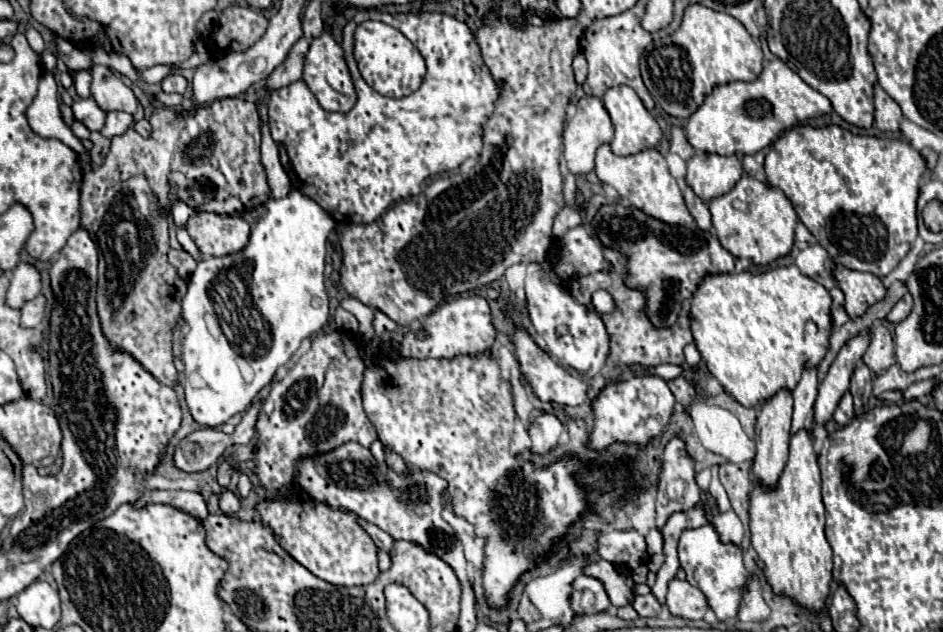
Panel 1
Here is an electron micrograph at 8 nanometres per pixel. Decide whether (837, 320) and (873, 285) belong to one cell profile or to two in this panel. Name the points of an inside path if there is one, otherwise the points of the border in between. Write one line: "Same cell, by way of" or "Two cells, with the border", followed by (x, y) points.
Two cells, with the border (837, 287), (840, 288), (840, 290), (842, 290), (843, 295), (845, 296), (844, 308), (848, 313), (849, 319)

